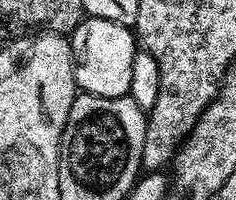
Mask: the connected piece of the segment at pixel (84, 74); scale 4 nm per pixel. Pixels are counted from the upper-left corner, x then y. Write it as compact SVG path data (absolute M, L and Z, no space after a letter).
M92 17L82 18L71 32L71 46L73 79L84 94L98 95L104 99L128 96L135 54L135 35L126 24Z

